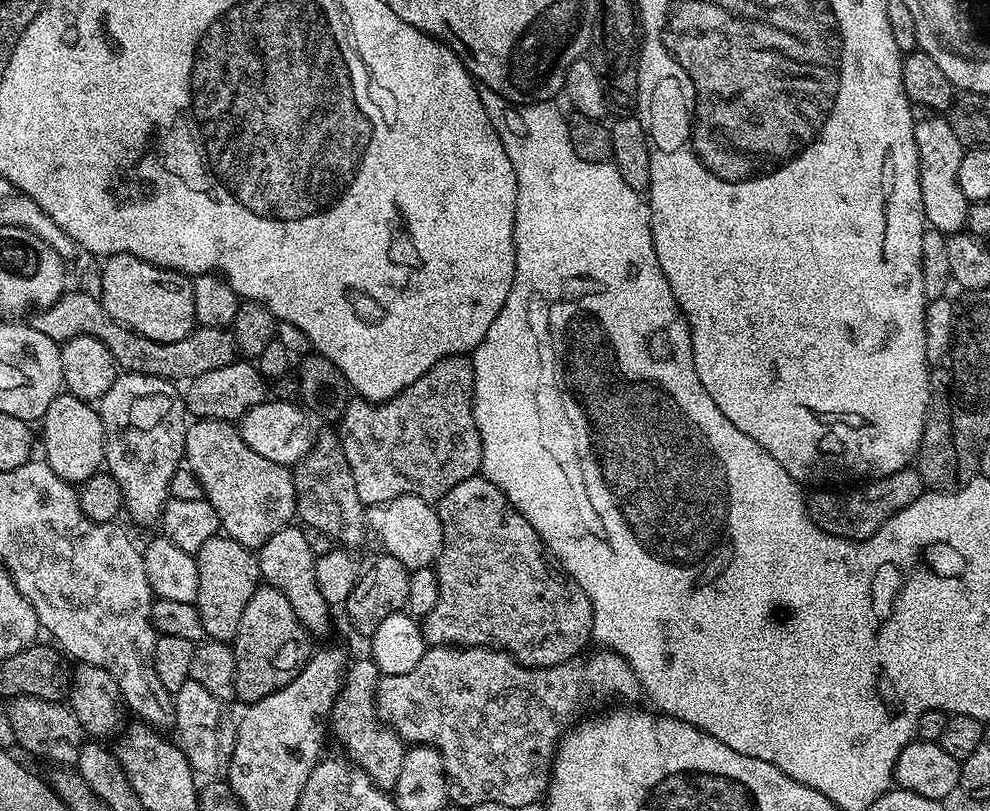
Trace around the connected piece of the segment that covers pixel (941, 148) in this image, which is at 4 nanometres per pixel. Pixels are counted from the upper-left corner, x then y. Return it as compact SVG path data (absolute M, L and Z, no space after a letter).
M940 114L916 122L914 142L918 146L922 206L927 227L945 234L965 231L964 223L970 201L966 194L962 194L962 186L958 186L958 165L962 163L966 151L964 144L958 142L950 122Z

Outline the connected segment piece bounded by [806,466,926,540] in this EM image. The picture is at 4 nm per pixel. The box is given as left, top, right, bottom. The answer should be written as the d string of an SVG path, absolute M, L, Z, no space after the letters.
M909 466L889 476L869 479L861 488L852 488L839 496L836 492L816 492L807 497L808 516L826 534L834 534L843 540L868 540L898 510L906 510L910 502L917 500L926 490L919 471Z

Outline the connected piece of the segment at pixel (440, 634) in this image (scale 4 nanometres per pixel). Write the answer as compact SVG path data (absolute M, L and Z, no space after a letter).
M483 474L466 478L462 482L458 482L458 486L454 486L454 490L447 492L438 501L435 510L442 522L444 544L434 561L438 580L438 602L435 603L428 616L423 617L422 620L424 639L429 645L458 648L499 648L510 653L518 663L525 664L527 668L549 668L555 664L564 664L568 660L577 659L589 647L587 644L590 644L592 640L590 598L584 593L582 586L578 586L578 582L571 580L568 573L549 555L544 543L540 541L539 534L534 530L534 526L530 526L530 522L526 522L526 518L522 518L522 514L518 514L516 507L509 502L506 494L502 494L502 490L498 490L498 486L494 486L494 482L487 480Z

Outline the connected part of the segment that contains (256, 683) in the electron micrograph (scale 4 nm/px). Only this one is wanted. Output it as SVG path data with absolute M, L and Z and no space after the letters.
M257 587L250 602L246 602L242 622L238 622L238 634L231 641L236 667L235 699L243 702L261 700L289 684L308 663L308 657L314 651L311 642L309 632L302 622L298 622L290 602L286 602L286 594L276 588Z

